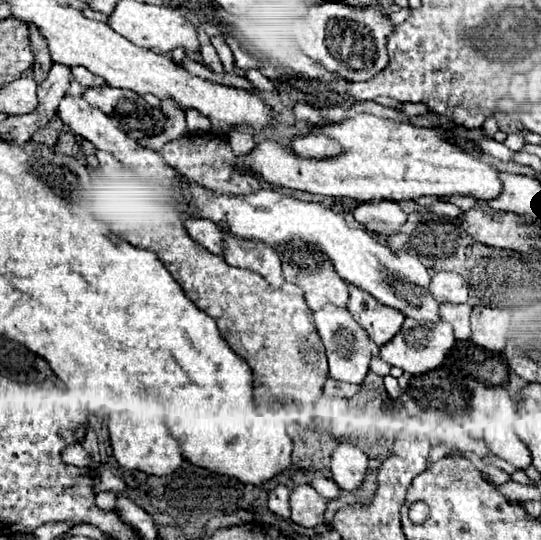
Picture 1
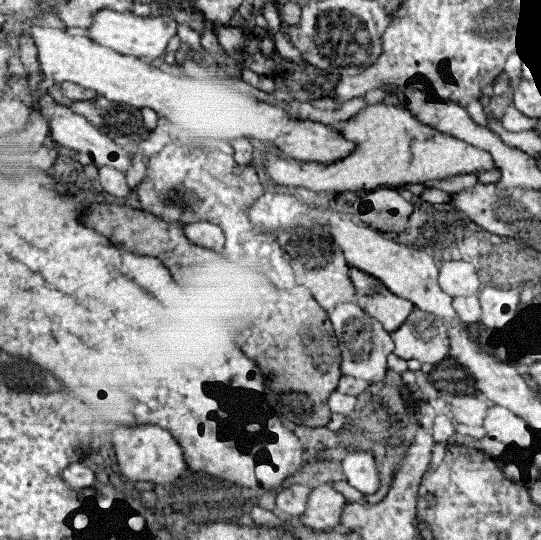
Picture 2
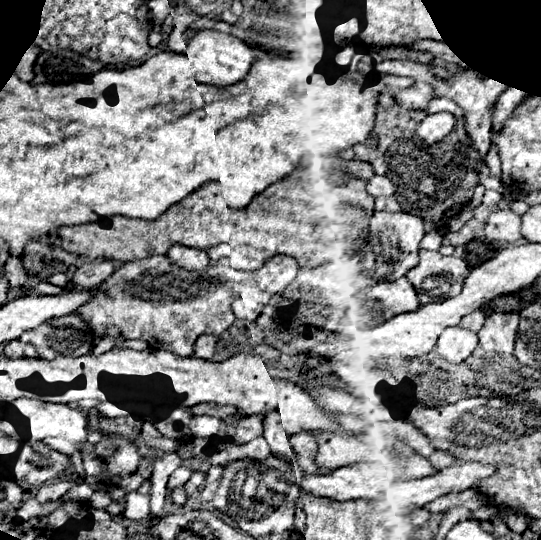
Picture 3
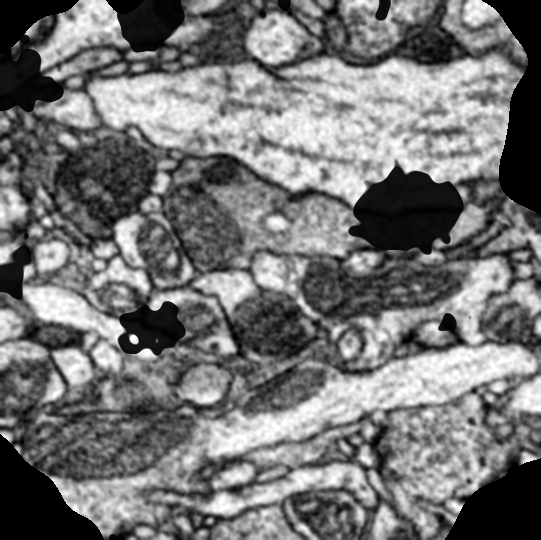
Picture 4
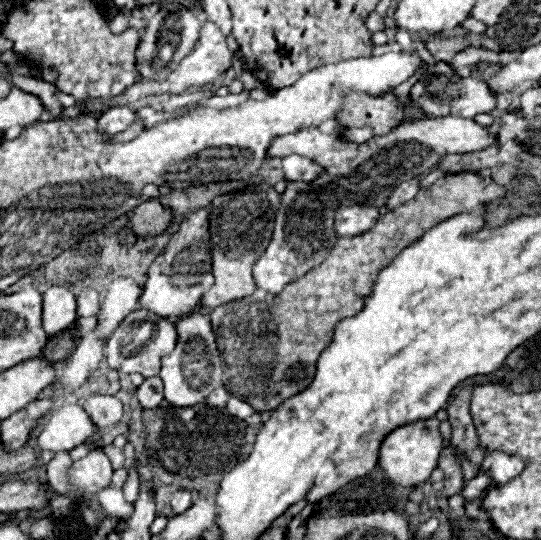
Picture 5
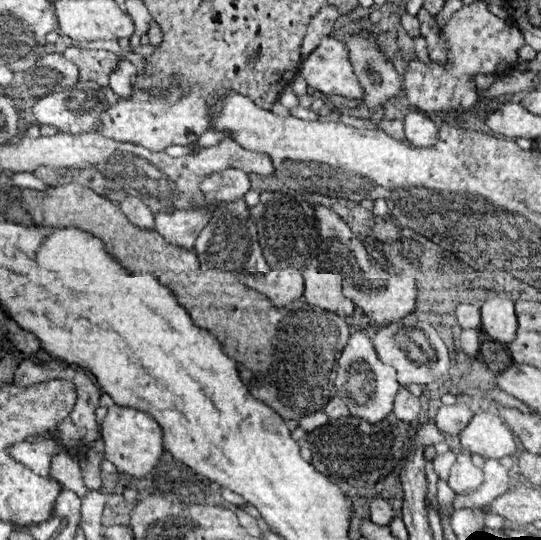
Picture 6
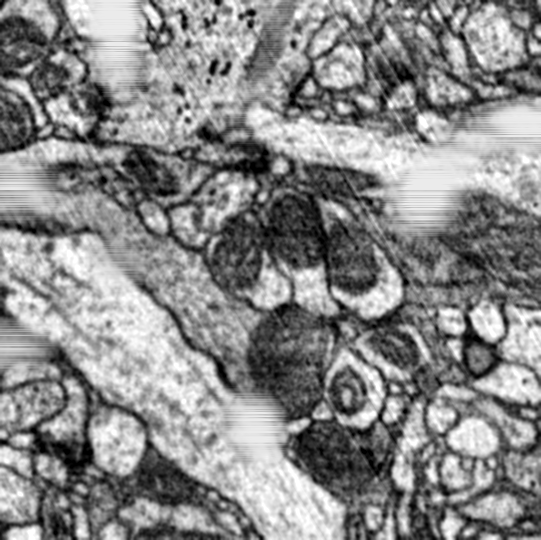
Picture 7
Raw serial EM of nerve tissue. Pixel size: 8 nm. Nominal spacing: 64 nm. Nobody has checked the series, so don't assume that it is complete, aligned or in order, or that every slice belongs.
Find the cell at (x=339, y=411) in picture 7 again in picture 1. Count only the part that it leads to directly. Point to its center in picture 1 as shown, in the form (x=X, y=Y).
(x=349, y=350)

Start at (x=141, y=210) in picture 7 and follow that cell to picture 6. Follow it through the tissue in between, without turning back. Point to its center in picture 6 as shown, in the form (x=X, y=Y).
(x=136, y=210)

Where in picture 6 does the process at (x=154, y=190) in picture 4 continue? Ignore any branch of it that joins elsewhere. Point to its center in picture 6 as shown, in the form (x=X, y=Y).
(x=311, y=423)

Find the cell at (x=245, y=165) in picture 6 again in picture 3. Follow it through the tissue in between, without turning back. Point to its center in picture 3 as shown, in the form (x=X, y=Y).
(x=155, y=300)

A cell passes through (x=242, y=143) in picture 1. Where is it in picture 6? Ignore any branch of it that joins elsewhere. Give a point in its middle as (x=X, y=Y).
(x=226, y=186)

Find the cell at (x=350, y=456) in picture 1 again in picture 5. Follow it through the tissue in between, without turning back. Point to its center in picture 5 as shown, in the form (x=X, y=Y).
(x=180, y=500)

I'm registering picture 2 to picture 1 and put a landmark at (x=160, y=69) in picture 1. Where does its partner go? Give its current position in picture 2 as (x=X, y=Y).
(x=153, y=77)

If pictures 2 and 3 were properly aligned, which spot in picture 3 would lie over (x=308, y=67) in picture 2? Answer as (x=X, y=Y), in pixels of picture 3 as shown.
(x=232, y=452)

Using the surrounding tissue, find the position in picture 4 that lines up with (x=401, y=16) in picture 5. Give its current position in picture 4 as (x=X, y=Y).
(x=524, y=399)

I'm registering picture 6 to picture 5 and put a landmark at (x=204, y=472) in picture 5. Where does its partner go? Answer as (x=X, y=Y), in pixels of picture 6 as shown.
(x=354, y=481)

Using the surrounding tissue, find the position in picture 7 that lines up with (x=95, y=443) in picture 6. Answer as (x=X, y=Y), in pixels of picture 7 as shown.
(x=83, y=444)

